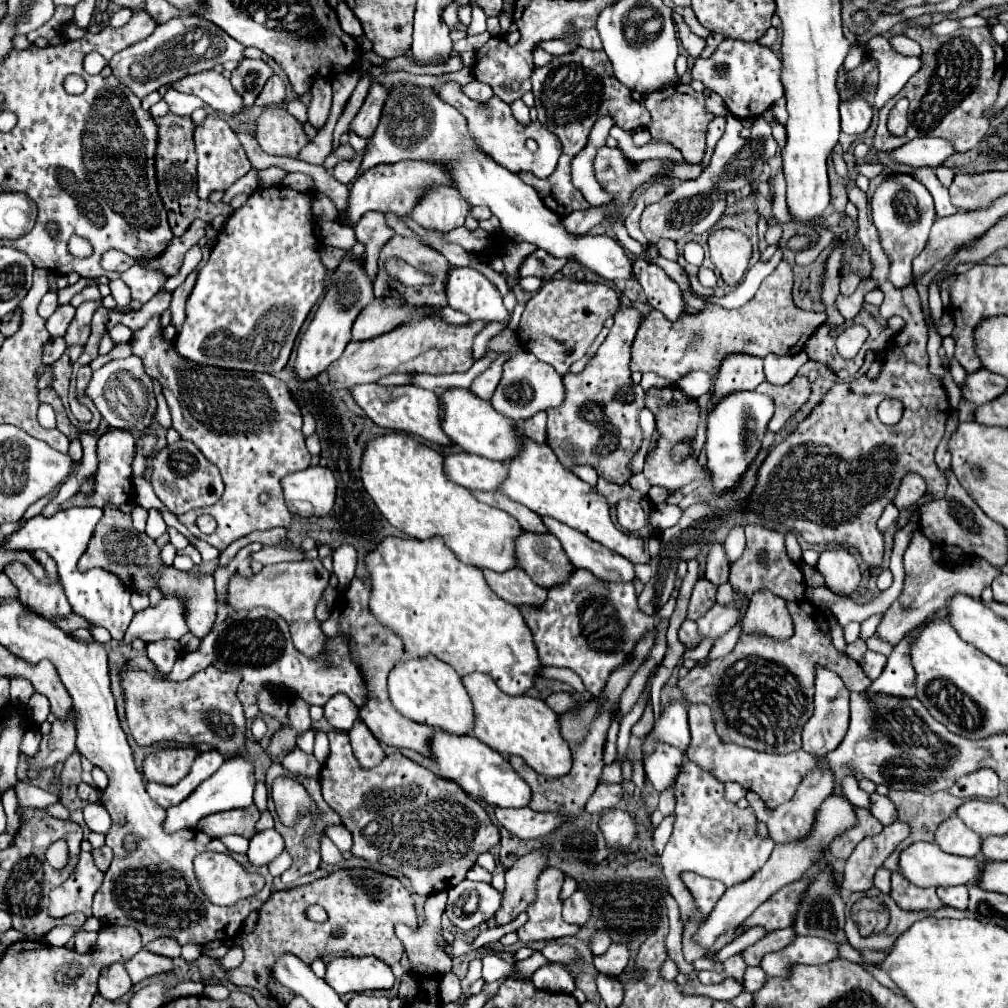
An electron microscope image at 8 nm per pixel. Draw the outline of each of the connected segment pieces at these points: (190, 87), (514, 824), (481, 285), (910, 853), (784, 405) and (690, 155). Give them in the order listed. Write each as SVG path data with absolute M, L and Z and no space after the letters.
M214 69L178 79L170 87L176 91L182 91L182 93L196 95L206 105L210 105L212 109L218 109L226 115L234 115L242 109L240 93L236 93L234 87L230 85L230 81L226 77L222 77L220 73L216 73Z
M496 807L496 819L502 827L506 827L512 835L520 839L540 839L548 833L552 833L562 817L552 813L538 813L528 807L522 809L498 809Z
M452 267L446 279L448 305L464 315L484 321L506 321L508 311L502 295L480 271L470 267Z
M914 843L900 853L898 871L918 887L948 887L948 885L974 885L980 877L986 859L968 859L944 853L936 843Z
M794 377L790 383L780 385L780 387L766 385L766 381L764 381L760 387L756 387L756 391L766 393L766 395L770 395L774 399L776 411L774 411L770 423L768 423L768 429L776 433L776 431L782 429L786 419L790 415L794 415L808 401L810 383L808 383L806 377Z
M676 85L676 87L650 93L644 103L652 115L652 121L648 125L650 135L658 141L670 143L682 153L683 158L689 163L700 163L705 152L708 123L714 119L714 115L706 109L704 97L684 85Z

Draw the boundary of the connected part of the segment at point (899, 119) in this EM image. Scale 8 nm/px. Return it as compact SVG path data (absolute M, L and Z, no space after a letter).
M900 99L888 117L888 131L896 137L902 137L908 127L908 99Z

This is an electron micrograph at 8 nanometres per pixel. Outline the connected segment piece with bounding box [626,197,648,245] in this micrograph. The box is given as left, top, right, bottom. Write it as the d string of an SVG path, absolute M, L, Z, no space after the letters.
M640 197L638 203L636 203L636 207L630 211L630 215L628 215L628 219L626 219L626 231L628 231L628 235L630 235L632 239L640 241L642 245L648 243L646 237L644 237L644 233L640 231L640 215L642 215L644 207L646 207L646 205L644 205L644 199Z

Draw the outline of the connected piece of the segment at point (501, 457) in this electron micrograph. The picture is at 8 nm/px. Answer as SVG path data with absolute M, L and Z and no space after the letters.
M450 387L444 389L438 395L440 409L442 409L442 429L444 433L466 453L482 455L486 459L496 459L496 461L506 461L516 455L518 447L518 437L516 431L510 423L508 417L500 415L490 401L482 401L478 395L472 395L470 389L460 389L460 387Z

